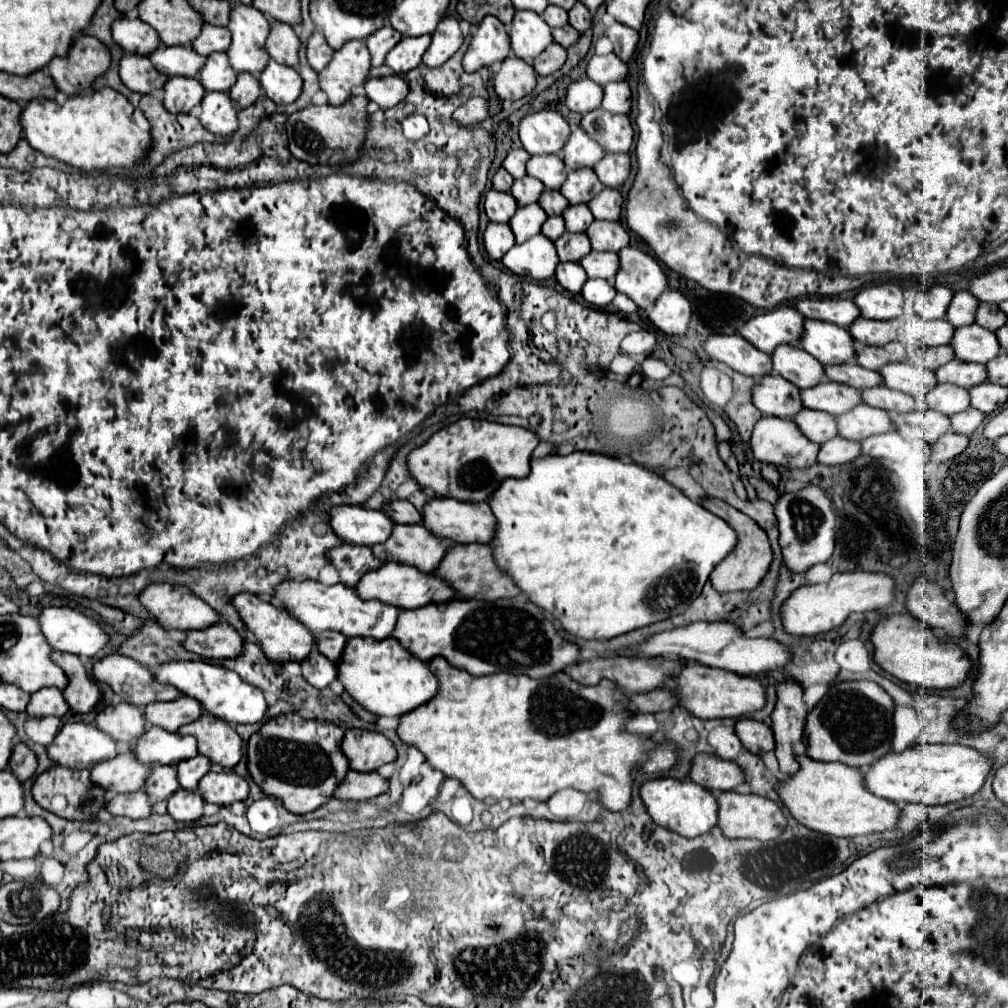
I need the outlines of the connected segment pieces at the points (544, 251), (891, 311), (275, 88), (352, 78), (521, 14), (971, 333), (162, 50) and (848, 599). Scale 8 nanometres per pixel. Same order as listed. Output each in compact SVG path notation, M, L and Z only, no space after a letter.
M539 233L525 243L511 247L501 259L501 263L515 275L543 281L553 277L559 259L553 241Z
M895 283L863 287L855 297L855 305L867 319L895 319L903 315L903 289Z
M269 61L267 67L261 71L259 75L259 83L265 91L265 95L279 103L279 105L289 105L293 103L299 93L301 93L301 77L299 73L293 69L293 67L287 67L287 65L281 65L277 61Z
M349 41L339 51L333 53L325 71L319 71L319 87L327 93L331 105L341 105L351 95L351 89L355 85L365 83L369 69L371 69L371 63L369 63L369 51L365 47L365 41Z
M515 11L509 37L513 53L527 63L531 63L549 43L553 43L551 27L533 11Z
M977 323L957 327L951 339L951 347L955 357L967 363L987 363L999 355L997 337L989 329L977 327Z
M159 45L155 51L149 53L149 59L153 67L161 75L185 75L193 77L197 75L201 63L205 63L205 57L197 55L189 45Z
M835 573L829 583L805 585L791 593L785 601L781 617L783 627L791 635L819 635L845 623L851 613L887 609L895 601L895 579L885 573Z

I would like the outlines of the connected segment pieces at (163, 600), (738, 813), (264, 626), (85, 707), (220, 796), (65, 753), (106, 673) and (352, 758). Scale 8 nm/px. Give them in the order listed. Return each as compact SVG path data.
M149 585L141 593L141 603L169 629L207 629L221 621L221 615L213 607L183 585Z
M735 791L721 793L717 797L719 803L719 829L725 837L731 839L759 839L759 841L771 841L777 839L787 829L787 817L781 811L781 807L761 795L741 795Z
M241 593L237 597L233 597L233 605L237 607L243 623L247 625L247 629L259 639L263 653L277 663L285 663L285 661L297 661L301 663L303 659L307 659L307 655L313 651L315 647L315 637L305 629L305 625L293 617L289 611L283 611L267 601L261 601L257 595L253 593Z
M53 651L51 659L69 677L69 685L63 691L65 701L69 703L69 707L75 709L75 711L79 711L79 713L89 713L99 703L101 689L87 675L87 671L85 671L83 663L79 661L79 657L77 655L65 655L65 653Z
M209 771L199 783L199 791L207 803L231 805L249 797L249 785L235 771Z
M65 723L53 743L47 747L49 757L63 767L89 769L117 755L113 737L93 723Z
M109 655L95 663L95 679L107 683L125 701L145 707L153 701L175 701L181 691L173 685L159 683L147 667L125 655Z
M347 729L343 749L355 771L377 771L381 765L397 759L397 749L389 737L369 729Z

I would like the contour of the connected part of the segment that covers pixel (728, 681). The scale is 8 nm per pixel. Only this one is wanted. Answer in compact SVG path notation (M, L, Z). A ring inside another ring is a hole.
M699 663L685 665L685 671L681 671L681 675L677 675L675 691L679 695L679 703L699 719L745 717L755 711L761 711L767 701L767 691L757 679L733 675L733 673L721 671L721 669L711 669L711 667L699 665Z

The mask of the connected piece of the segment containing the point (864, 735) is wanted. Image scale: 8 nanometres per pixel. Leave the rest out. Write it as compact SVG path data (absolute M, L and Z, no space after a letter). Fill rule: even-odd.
M873 681L835 683L807 715L805 733L807 757L815 761L841 761L849 767L871 765L891 751L893 699Z

